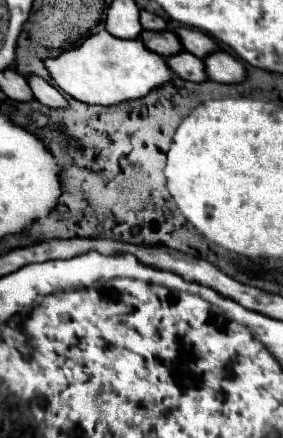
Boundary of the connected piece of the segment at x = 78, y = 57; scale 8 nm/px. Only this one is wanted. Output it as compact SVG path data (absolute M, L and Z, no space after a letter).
M105 30L89 36L79 48L71 48L57 58L47 58L45 68L61 92L83 104L97 106L111 106L147 96L147 92L173 78L173 72L167 70L165 58L147 52L139 38L119 40Z

